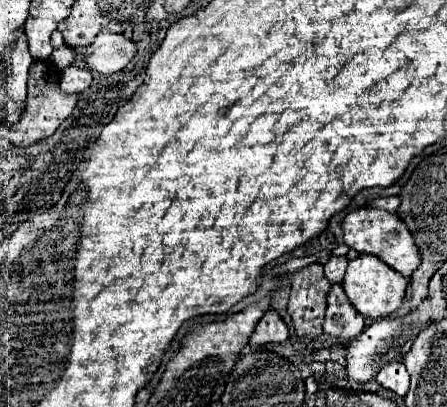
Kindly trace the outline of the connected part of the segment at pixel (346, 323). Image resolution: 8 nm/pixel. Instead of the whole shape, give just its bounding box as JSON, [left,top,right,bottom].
[323,283,365,339]

